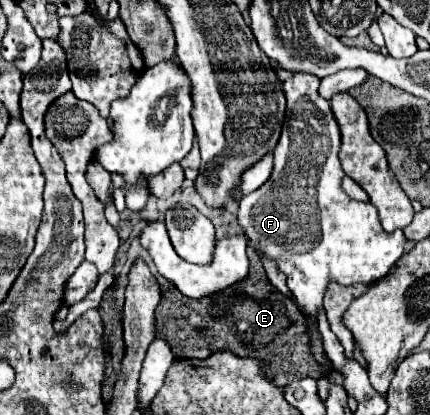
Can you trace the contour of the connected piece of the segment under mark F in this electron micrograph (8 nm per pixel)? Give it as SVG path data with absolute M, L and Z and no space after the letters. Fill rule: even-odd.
M298 72L284 82L282 88L284 88L288 106L286 106L286 120L282 126L282 136L278 140L278 146L274 148L274 172L262 188L258 188L256 192L240 200L238 224L242 226L252 246L258 246L260 252L274 258L278 266L282 268L282 272L286 274L288 288L296 296L298 306L304 310L306 320L308 320L308 332L312 338L312 354L324 366L326 354L324 354L324 348L320 344L320 336L314 324L314 314L322 308L322 296L326 292L328 282L350 286L356 282L370 284L384 278L388 270L396 264L396 260L404 254L406 238L402 230L394 230L392 234L384 232L384 228L380 226L376 208L372 204L350 200L340 188L342 178L344 178L344 170L338 160L340 130L332 114L330 102L318 94L318 86L320 86L320 80L304 72Z

